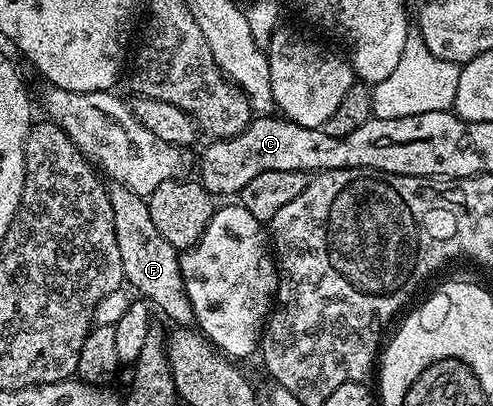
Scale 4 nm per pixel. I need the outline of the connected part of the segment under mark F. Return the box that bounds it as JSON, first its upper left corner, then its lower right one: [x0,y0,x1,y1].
[107,183,193,325]

